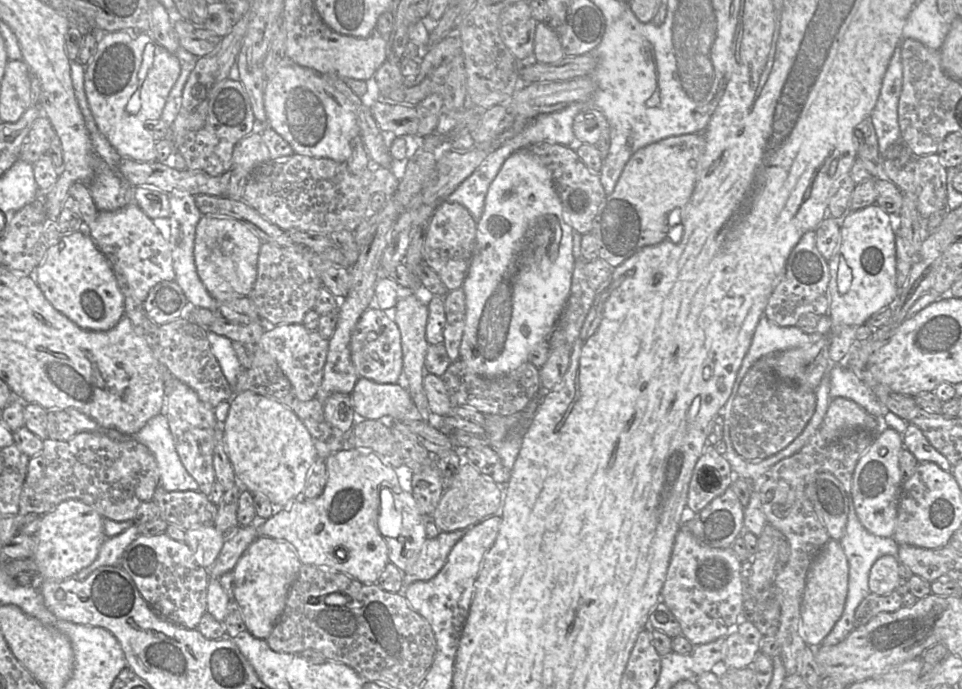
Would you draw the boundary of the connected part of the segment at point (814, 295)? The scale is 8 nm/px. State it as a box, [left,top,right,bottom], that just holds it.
[764,231,829,326]

